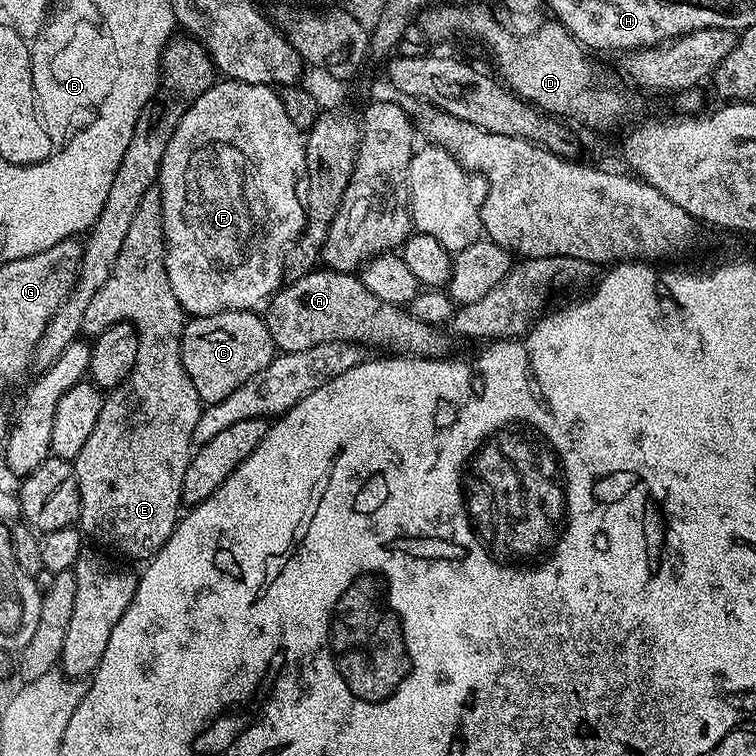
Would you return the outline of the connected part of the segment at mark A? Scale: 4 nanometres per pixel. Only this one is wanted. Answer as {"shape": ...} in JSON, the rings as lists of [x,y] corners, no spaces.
{"shape":[[[310,271],[281,287],[263,309],[264,324],[280,352],[310,350],[322,342],[350,342],[368,350],[381,348],[384,354],[424,356],[428,360],[438,360],[449,355],[447,331],[414,318],[407,307],[382,302],[382,298],[366,290],[359,275],[320,271]]]}

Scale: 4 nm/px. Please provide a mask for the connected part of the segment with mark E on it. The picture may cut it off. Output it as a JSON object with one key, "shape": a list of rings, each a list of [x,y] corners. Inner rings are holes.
{"shape":[[[156,186],[142,194],[142,202],[138,202],[138,211],[131,221],[111,274],[102,284],[102,288],[92,296],[84,313],[81,333],[95,338],[102,331],[122,321],[133,324],[138,330],[137,361],[134,362],[131,374],[107,393],[102,414],[98,414],[98,423],[76,455],[74,463],[77,473],[92,472],[96,468],[96,480],[101,484],[93,486],[92,492],[96,496],[91,496],[88,493],[88,480],[81,478],[78,482],[81,493],[78,527],[91,543],[92,540],[96,543],[93,545],[104,550],[118,547],[123,540],[149,540],[152,544],[124,544],[120,548],[122,555],[140,560],[139,562],[147,562],[158,554],[160,545],[170,538],[182,515],[182,482],[186,478],[186,466],[192,461],[194,437],[202,411],[194,382],[190,382],[190,374],[186,374],[186,366],[182,365],[181,336],[184,333],[186,313],[174,296],[166,274],[162,194]],[[88,456],[96,456],[96,464],[88,460]],[[111,484],[112,492],[104,492],[104,488]]]}

